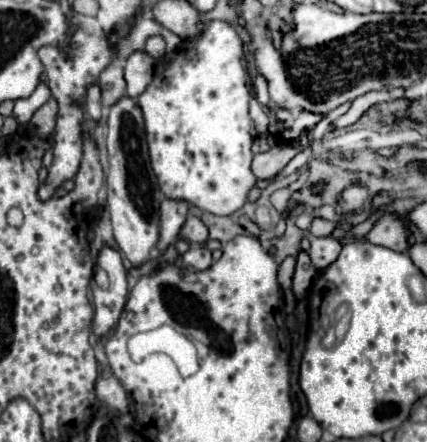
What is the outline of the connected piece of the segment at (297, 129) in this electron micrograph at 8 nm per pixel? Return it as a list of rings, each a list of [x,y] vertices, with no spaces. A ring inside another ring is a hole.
[[[298,113],[298,117],[296,117],[296,121],[292,123],[292,127],[290,127],[290,137],[294,139],[294,137],[300,137],[306,129],[312,129],[318,121],[320,121],[322,117],[314,117],[312,113]]]

